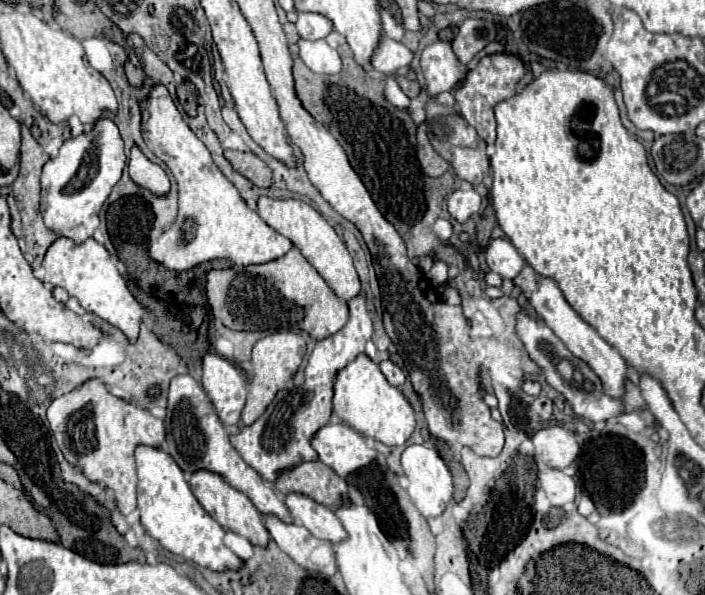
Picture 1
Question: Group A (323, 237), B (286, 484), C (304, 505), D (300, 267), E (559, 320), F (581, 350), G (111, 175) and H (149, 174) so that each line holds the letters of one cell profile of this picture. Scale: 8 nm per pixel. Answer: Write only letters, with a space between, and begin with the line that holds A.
A
B
C
D
E F
G
H

